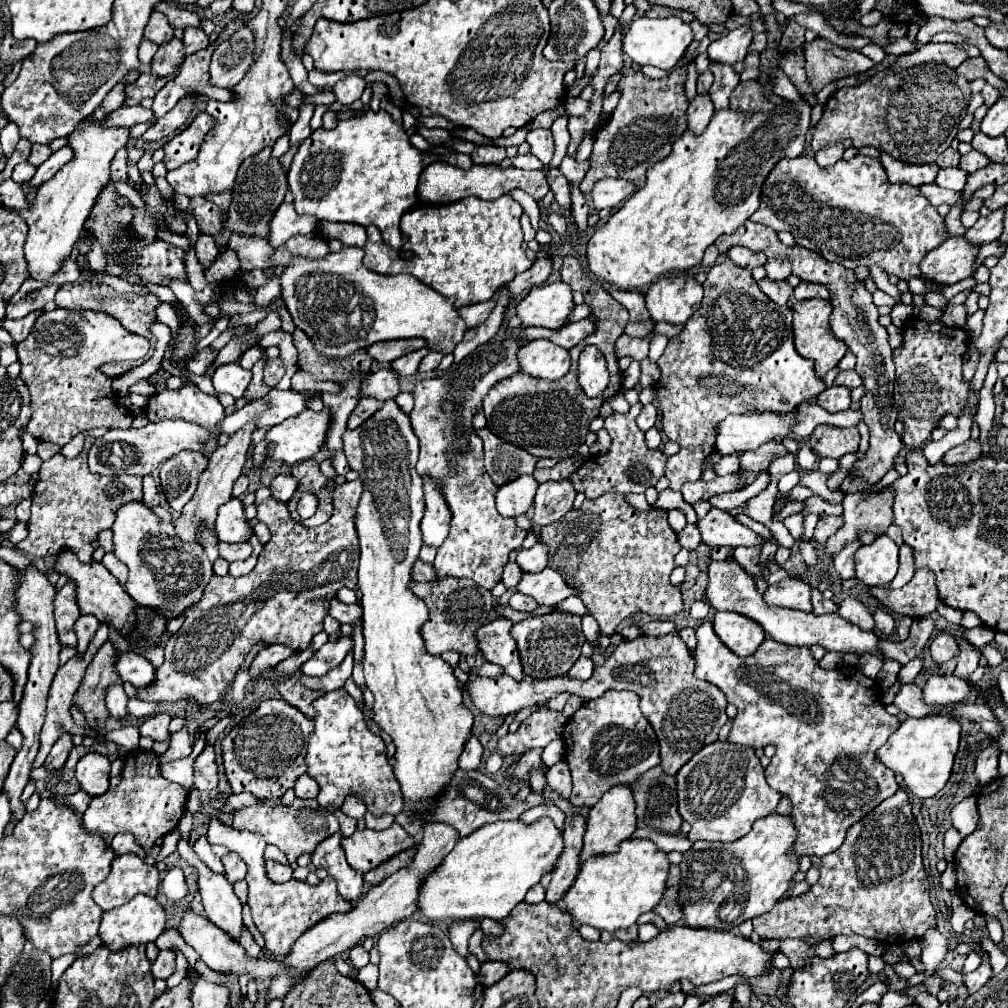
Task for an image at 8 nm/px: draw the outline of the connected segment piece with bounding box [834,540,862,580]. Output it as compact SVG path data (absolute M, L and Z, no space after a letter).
M860 540L850 542L848 546L844 546L844 550L840 550L840 554L836 554L834 558L834 568L840 574L842 580L854 578L854 552L860 548Z

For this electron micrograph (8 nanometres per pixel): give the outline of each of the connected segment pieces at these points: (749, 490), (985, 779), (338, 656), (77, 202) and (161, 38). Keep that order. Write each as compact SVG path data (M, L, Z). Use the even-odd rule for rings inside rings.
M764 470L758 474L758 480L738 492L730 492L730 494L718 494L718 496L712 496L710 498L710 504L716 506L716 508L722 508L722 510L732 510L732 508L738 508L742 506L746 500L758 496L770 482L770 474Z
M990 744L986 750L978 754L974 772L980 780L980 786L986 786L988 782L998 778L998 756L1000 756L1000 750L996 750L994 744Z
M340 636L336 642L326 642L308 662L302 664L302 672L308 676L324 676L332 668L336 668L346 654L350 654L354 648L352 636Z
M130 70L124 76L124 82L116 84L112 88L112 92L106 94L100 108L96 108L92 112L92 118L96 118L96 122L92 122L92 126L82 126L78 132L72 132L68 136L68 146L74 152L72 160L68 164L64 164L54 174L52 180L44 182L38 188L36 198L30 202L28 210L16 210L16 214L22 216L26 220L26 224L30 226L28 240L24 244L30 278L48 282L58 272L62 262L70 258L74 242L80 238L84 222L88 220L88 214L90 214L92 206L96 204L100 190L104 186L108 186L112 158L116 156L116 152L120 148L124 148L128 144L130 128L100 126L100 118L106 118L108 114L112 114L114 110L118 110L124 104L124 86L130 86L132 82L136 82L136 76L140 76L140 72Z
M154 12L146 24L144 38L150 42L156 42L156 44L170 42L174 38L174 28L168 24L168 18L164 18L164 14Z

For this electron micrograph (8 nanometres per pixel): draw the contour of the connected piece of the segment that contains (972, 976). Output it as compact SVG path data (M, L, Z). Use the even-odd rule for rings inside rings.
M980 952L980 956L982 956L980 968L964 976L964 986L966 986L968 994L976 994L992 978L992 968L988 964L988 954L986 952Z

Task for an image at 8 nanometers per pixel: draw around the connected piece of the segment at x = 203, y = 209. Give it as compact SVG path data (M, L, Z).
M264 148L260 154L254 154L252 158L244 160L240 164L240 172L236 176L236 186L232 188L232 202L228 206L228 216L224 220L224 214L220 208L206 198L190 198L188 214L192 214L198 222L200 234L210 234L210 236L220 236L216 238L216 246L220 252L226 250L228 240L232 234L242 234L242 236L260 236L268 238L268 222L272 220L272 214L276 212L276 206L284 202L284 196L288 192L288 180L286 180L286 170L280 162L280 158L270 156L272 148Z

